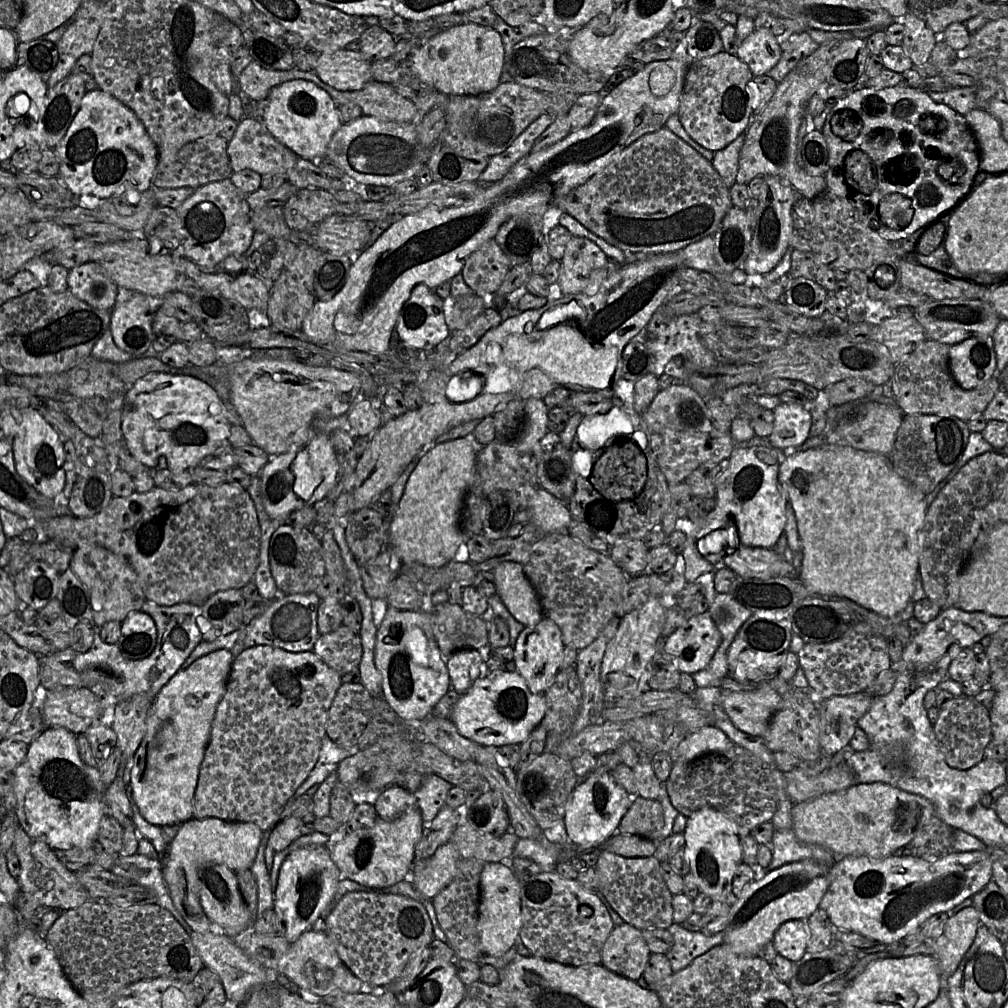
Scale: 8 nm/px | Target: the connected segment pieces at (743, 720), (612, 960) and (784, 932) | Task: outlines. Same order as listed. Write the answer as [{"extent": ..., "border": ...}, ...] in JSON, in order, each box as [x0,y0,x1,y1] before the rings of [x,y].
[{"extent":[720,683,782,737],"border":[[[761,683],[748,691],[722,691],[720,707],[739,730],[752,736],[763,737],[767,732],[771,718],[781,707],[781,699],[782,696],[768,683]]]},{"extent":[601,922,650,981],"border":[[[624,922],[616,925],[607,938],[601,964],[619,976],[636,981],[643,977],[650,955],[641,930]]]},{"extent":[771,920,808,962],"border":[[[789,920],[779,926],[771,943],[779,955],[792,962],[797,962],[807,952],[808,940],[806,921]]]}]

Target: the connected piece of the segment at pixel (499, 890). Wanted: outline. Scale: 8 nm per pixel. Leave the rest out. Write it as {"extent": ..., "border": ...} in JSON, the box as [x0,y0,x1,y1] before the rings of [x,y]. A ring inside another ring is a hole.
{"extent":[478,862,522,956],"border":[[[489,862],[480,875],[478,929],[482,950],[491,956],[500,956],[516,942],[522,925],[520,885],[511,867],[504,862]]]}

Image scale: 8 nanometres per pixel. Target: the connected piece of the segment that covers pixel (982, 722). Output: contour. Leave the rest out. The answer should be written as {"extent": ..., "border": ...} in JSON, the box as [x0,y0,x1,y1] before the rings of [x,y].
{"extent":[934,696,992,770],"border":[[[955,696],[940,707],[934,731],[949,766],[968,770],[984,759],[985,748],[992,740],[989,709],[974,697]]]}

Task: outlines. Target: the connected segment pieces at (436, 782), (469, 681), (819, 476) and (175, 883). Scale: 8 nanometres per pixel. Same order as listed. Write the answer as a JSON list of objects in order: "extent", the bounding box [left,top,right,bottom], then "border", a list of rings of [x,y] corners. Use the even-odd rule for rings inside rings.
[{"extent":[412,774,452,823],"border":[[[428,774],[420,787],[412,793],[413,805],[420,813],[423,823],[432,821],[439,810],[446,804],[446,796],[452,785],[438,776],[437,774]]]},{"extent":[445,649,484,696],"border":[[[461,649],[445,660],[450,677],[450,688],[462,696],[481,674],[484,652],[476,649]]]},{"extent":[778,444,928,619],"border":[[[826,444],[813,449],[788,453],[781,459],[778,480],[795,512],[798,532],[802,542],[803,561],[798,574],[799,581],[815,595],[845,598],[883,617],[893,619],[912,600],[915,590],[915,581],[919,573],[920,532],[928,508],[927,495],[915,489],[895,472],[890,456],[858,450],[845,444]]]},{"extent":[162,818,263,933],"border":[[[195,818],[180,825],[162,858],[162,874],[173,904],[189,927],[198,933],[211,931],[211,922],[199,900],[199,871],[207,864],[224,865],[233,872],[250,869],[263,831],[253,823],[226,822],[217,818]]]}]

